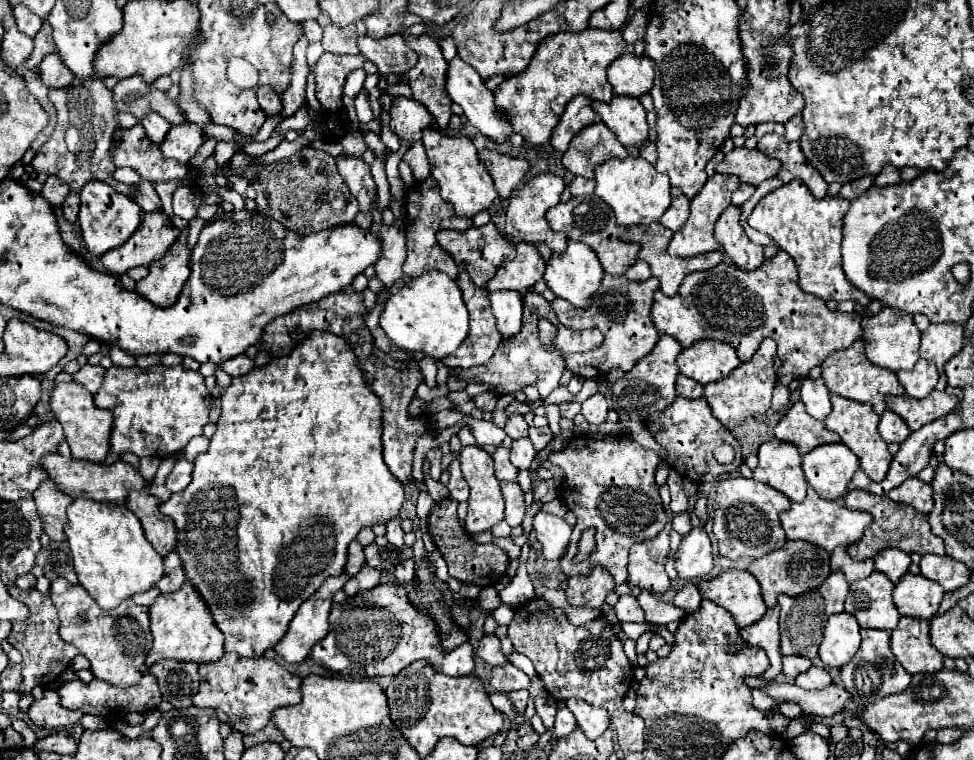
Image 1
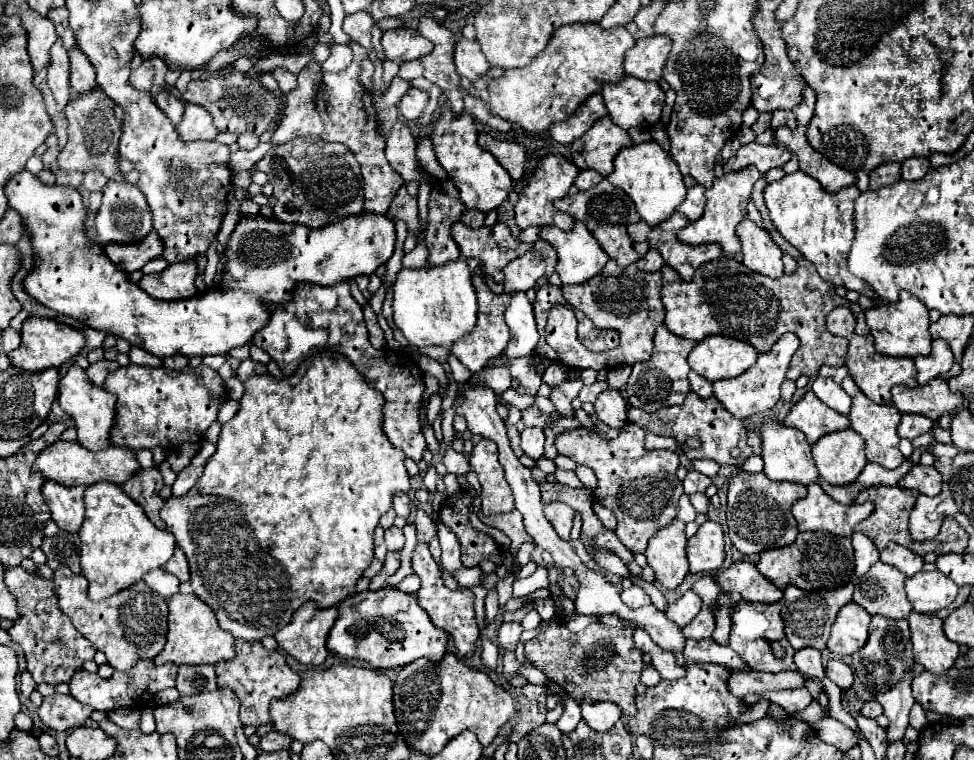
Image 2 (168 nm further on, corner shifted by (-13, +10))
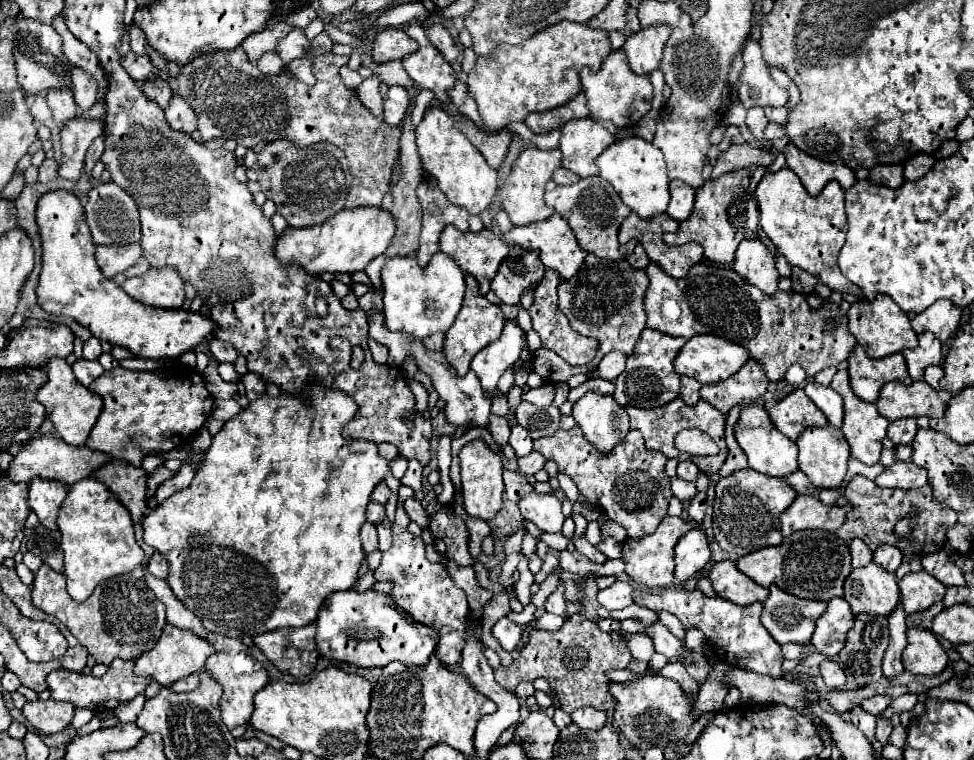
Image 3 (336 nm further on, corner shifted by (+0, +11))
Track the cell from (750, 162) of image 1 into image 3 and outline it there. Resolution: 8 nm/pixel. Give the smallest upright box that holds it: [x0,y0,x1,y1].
[711,144,773,178]

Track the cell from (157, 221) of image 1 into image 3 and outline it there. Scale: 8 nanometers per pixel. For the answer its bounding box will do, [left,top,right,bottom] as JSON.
[97,244,141,278]

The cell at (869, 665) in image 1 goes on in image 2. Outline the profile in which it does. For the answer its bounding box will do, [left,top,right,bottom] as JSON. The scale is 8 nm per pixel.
[852,615,916,695]

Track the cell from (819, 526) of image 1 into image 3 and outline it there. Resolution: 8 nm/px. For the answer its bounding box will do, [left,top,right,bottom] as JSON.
[781,494,851,536]

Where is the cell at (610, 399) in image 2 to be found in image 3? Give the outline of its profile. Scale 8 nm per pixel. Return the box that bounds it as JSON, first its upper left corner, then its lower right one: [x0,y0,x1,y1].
[573,392,631,454]

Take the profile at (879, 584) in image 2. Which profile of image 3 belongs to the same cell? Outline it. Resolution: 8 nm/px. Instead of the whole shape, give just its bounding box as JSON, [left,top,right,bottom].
[845,562,899,616]

